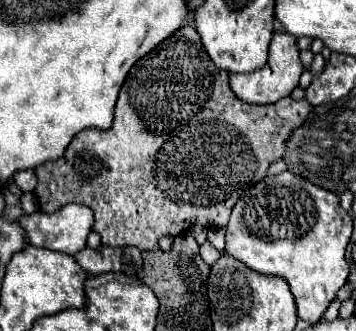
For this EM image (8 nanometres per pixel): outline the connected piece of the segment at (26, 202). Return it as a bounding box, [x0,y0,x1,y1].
[20,193,38,214]

